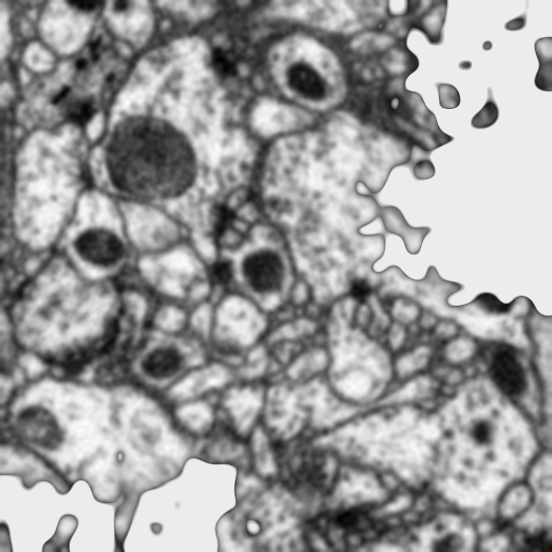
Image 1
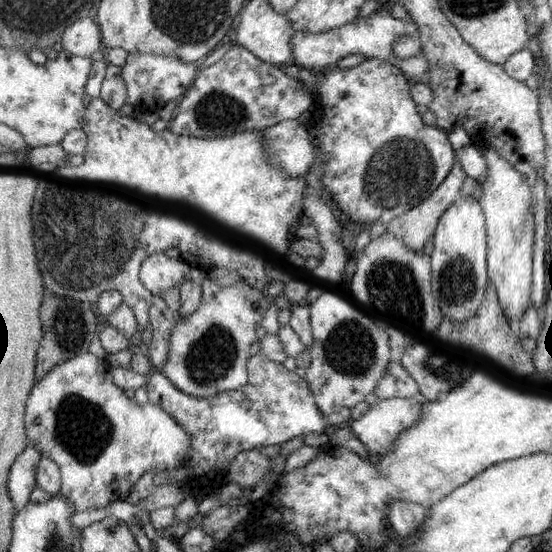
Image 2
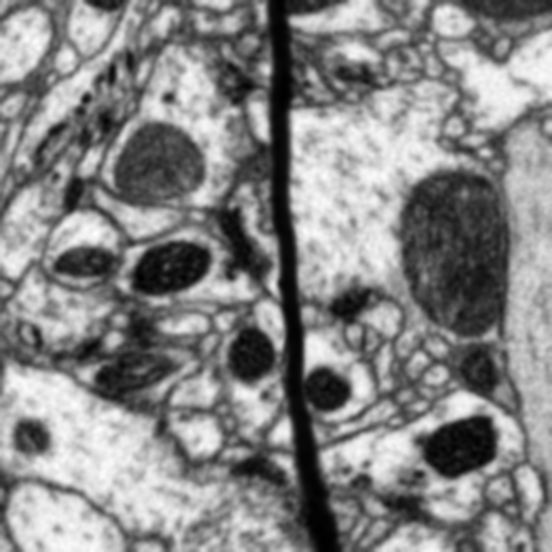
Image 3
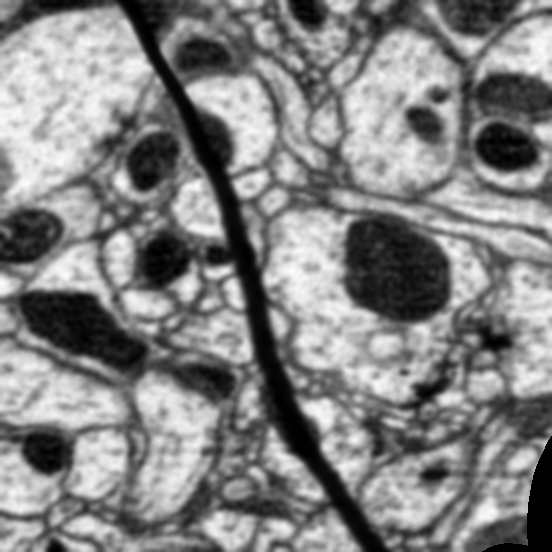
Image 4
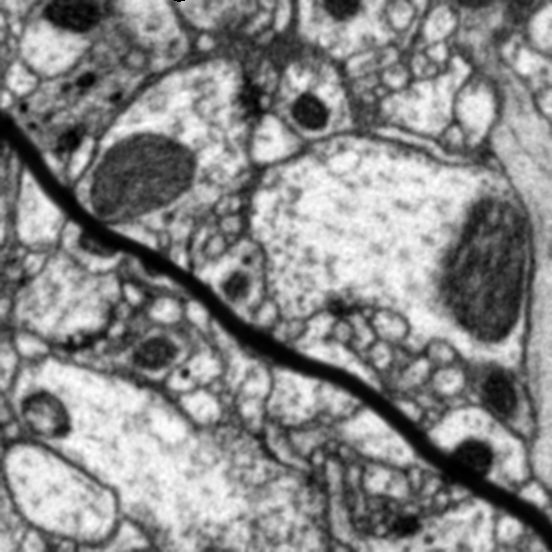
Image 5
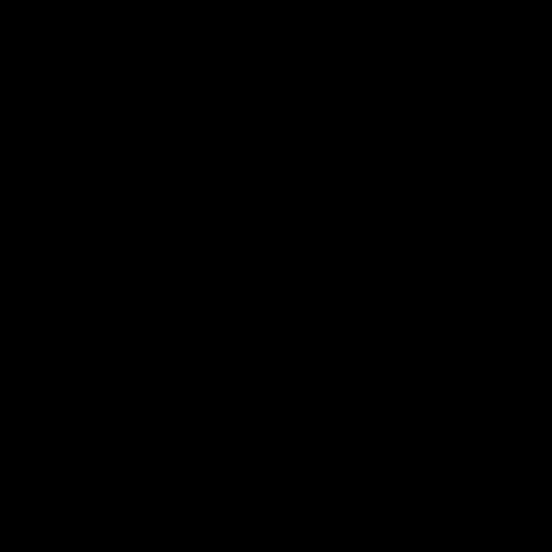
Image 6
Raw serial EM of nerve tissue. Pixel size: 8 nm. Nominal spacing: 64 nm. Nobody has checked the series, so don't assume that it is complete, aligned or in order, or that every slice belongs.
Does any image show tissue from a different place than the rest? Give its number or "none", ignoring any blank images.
4

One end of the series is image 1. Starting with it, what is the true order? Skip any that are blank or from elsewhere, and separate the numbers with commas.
1, 5, 3, 2

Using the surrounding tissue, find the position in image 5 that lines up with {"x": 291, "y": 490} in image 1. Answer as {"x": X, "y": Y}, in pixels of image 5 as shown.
{"x": 317, "y": 475}

